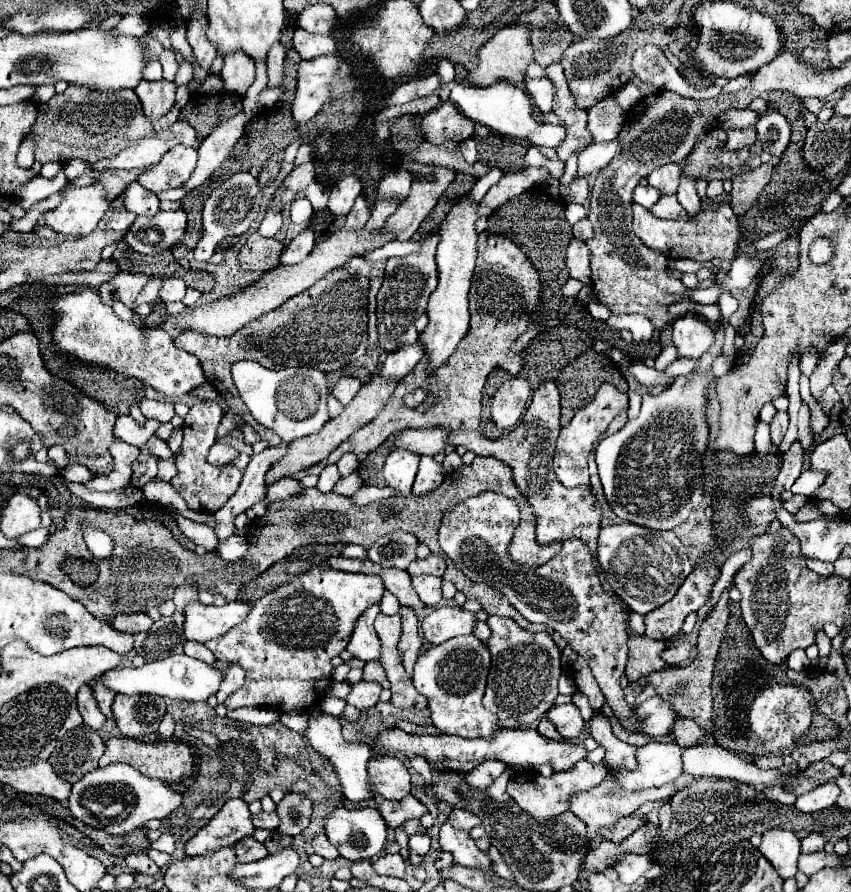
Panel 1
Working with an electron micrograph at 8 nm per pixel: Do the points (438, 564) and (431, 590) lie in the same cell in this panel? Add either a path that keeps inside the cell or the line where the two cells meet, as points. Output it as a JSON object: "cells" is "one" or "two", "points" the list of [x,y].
{"cells":"two","points":[[411,576],[429,574],[434,575],[435,577],[443,578]]}

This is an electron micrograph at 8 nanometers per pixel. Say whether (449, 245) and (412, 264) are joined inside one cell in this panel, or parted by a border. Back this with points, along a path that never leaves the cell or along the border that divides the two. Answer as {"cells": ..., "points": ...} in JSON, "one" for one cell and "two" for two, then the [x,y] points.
{"cells":"two","points":[[426,312],[429,297],[431,296],[431,293],[433,293],[433,291],[437,288],[438,283],[436,252],[440,241],[439,234]]}

